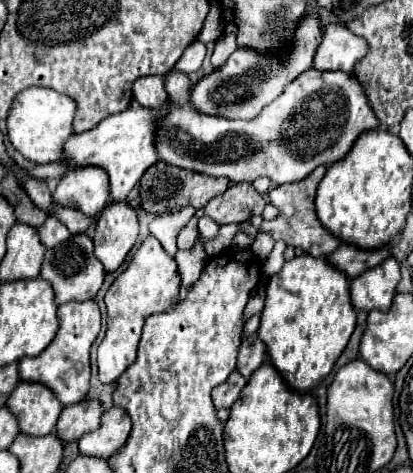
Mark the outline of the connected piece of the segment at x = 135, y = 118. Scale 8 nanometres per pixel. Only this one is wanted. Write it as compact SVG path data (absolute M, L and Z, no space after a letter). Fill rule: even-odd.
M137 101L129 105L129 109L103 119L97 127L85 133L73 133L63 143L63 161L71 167L101 167L109 175L109 201L107 203L121 203L127 199L133 185L141 179L141 175L157 163L153 135L159 117L165 113L167 105L161 109L145 109Z

